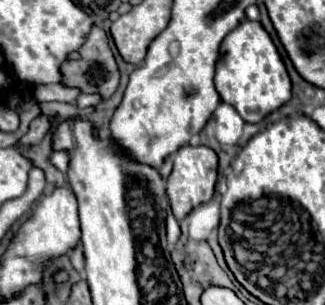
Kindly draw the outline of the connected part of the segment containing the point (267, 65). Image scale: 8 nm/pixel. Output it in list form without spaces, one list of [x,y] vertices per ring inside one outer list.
[[[244,20],[234,32],[224,38],[222,58],[216,68],[216,90],[222,102],[232,104],[248,124],[262,122],[270,112],[290,100],[290,76],[260,22]]]

